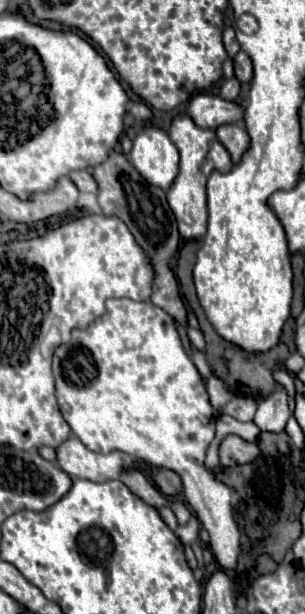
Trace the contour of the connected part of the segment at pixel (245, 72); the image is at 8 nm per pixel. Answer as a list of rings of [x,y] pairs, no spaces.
[[[242,50],[234,56],[234,76],[240,82],[250,82],[252,80],[252,62],[250,62],[248,54],[242,52]]]

